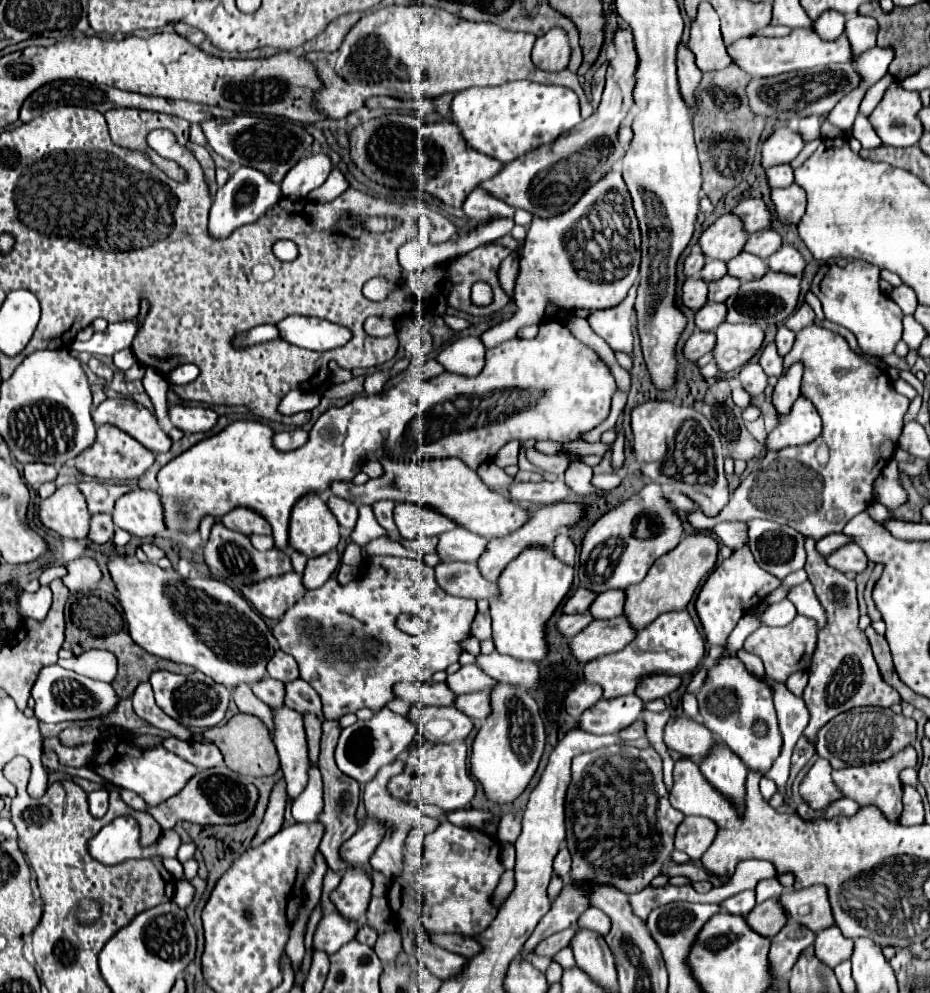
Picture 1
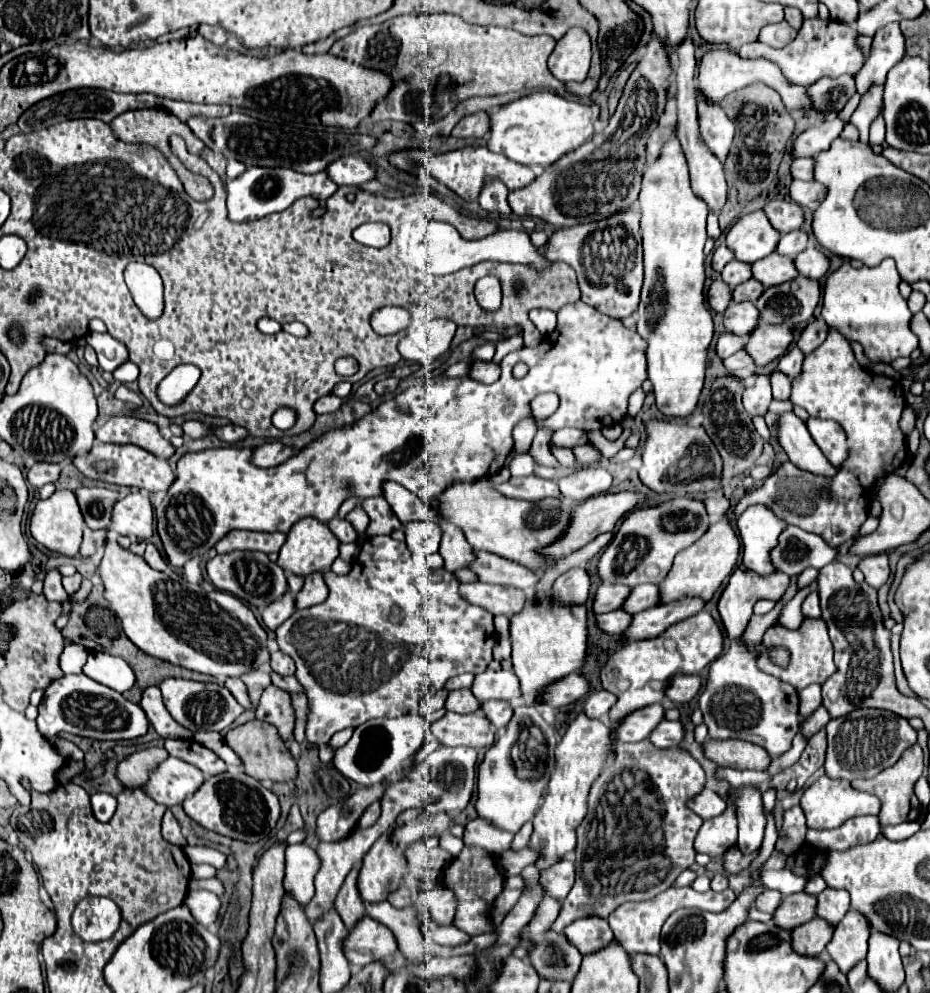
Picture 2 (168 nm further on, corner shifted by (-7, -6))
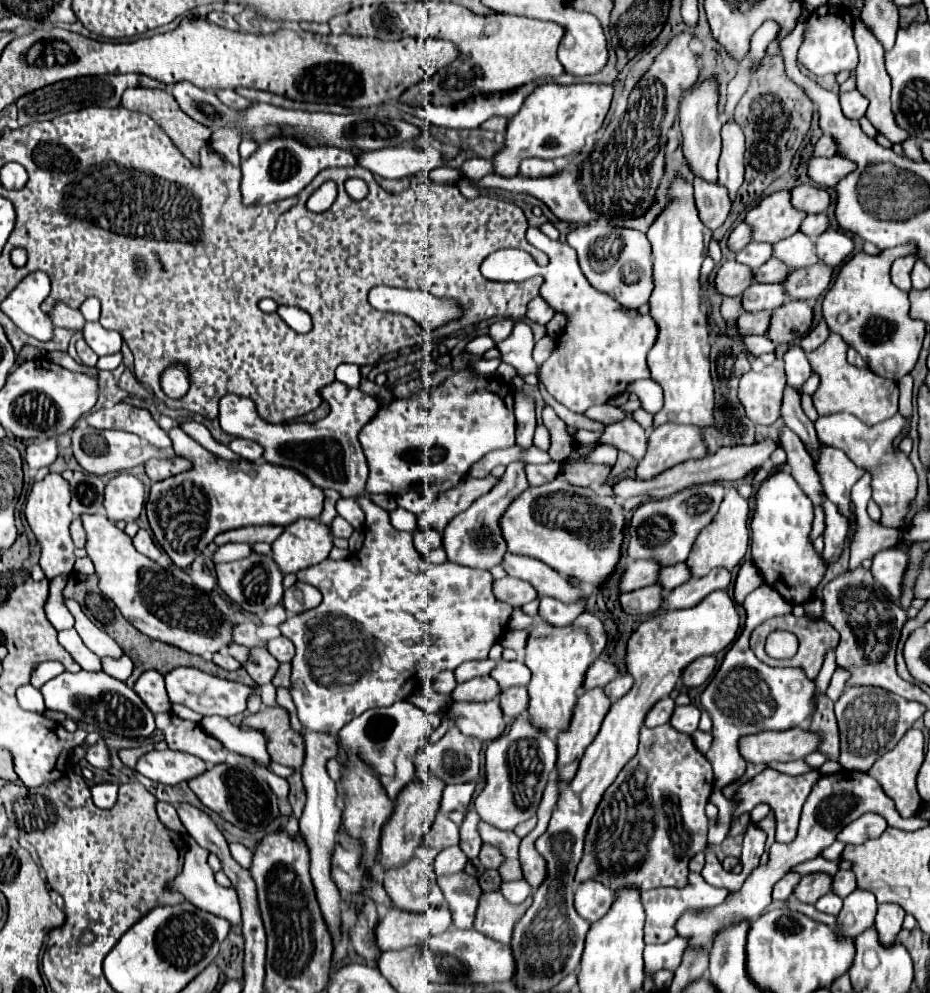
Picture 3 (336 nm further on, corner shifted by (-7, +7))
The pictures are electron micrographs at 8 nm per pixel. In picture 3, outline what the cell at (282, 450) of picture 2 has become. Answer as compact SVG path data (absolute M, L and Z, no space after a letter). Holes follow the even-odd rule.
M233 438L227 446L235 454L243 456L245 460L259 460L263 456L263 448L257 442L251 442L251 440L245 440L245 438Z

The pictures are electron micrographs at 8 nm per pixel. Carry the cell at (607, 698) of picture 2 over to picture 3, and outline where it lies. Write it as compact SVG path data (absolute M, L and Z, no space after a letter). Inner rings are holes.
M623 674L623 676L619 676L617 680L609 682L609 684L607 684L607 688L603 688L603 690L605 690L605 692L611 696L611 700L615 702L615 700L623 698L623 696L631 690L631 686L633 686L631 676L629 676L629 674Z

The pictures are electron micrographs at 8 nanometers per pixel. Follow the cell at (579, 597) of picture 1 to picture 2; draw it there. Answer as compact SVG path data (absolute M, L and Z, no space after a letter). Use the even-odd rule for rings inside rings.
M601 585L593 599L593 613L609 613L619 609L629 591L631 589L625 585Z

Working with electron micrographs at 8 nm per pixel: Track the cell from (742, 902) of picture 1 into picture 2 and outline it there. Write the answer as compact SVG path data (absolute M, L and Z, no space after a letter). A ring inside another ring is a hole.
M767 889L767 891L763 891L761 895L759 895L759 899L755 899L755 907L759 909L759 911L763 911L763 913L773 913L775 909L777 909L777 905L781 903L781 893L779 891L771 891L771 889Z

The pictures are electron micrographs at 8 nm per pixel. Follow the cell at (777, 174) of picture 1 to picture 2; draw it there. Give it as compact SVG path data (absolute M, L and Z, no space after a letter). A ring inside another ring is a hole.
M795 159L791 163L791 177L801 181L813 179L813 159Z

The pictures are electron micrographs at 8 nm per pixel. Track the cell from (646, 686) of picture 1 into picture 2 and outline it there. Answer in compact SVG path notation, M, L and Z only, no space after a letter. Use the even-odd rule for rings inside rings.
M677 675L671 679L665 697L671 699L673 703L689 703L701 687L701 679L697 675Z

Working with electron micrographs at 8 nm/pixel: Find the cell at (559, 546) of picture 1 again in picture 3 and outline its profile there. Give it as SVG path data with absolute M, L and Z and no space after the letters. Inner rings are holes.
M541 598L541 606L539 606L539 616L545 622L551 622L551 626L567 626L571 624L581 612L585 610L585 604L577 602L577 604L563 604L555 598Z

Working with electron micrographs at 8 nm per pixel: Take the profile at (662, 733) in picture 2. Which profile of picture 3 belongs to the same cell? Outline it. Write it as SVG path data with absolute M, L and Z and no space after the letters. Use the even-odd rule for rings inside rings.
M689 704L689 706L677 706L669 724L675 730L679 730L679 732L693 734L697 730L697 726L699 726L699 716L701 716L701 712L693 704Z

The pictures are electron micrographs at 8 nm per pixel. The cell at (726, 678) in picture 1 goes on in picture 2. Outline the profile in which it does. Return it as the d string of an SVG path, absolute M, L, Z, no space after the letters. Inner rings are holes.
M737 641L709 665L709 677L699 695L699 707L711 739L745 739L761 745L771 757L789 751L799 731L799 697L795 687L759 671L757 653L751 653Z

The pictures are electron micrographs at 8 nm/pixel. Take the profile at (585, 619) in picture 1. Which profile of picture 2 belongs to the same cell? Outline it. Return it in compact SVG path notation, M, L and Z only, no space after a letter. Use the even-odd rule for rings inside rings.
M621 609L609 611L609 613L603 613L603 615L595 617L595 625L603 633L609 633L609 635L621 635L629 627L629 621L631 621L631 615L621 611Z

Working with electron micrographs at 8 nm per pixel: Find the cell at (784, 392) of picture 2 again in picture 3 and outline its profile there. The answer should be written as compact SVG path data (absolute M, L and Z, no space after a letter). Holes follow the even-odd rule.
M791 386L785 388L785 398L783 398L783 414L781 418L785 420L785 426L791 428L805 444L805 448L809 448L809 452L819 452L821 442L817 440L817 432L813 422L805 416L803 408L801 408L801 400L799 394L795 394L795 390Z

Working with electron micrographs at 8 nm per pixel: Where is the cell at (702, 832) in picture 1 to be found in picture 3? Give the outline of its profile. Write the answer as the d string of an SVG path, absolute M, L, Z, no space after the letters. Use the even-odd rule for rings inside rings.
M767 768L765 772L761 772L759 776L755 776L751 782L743 784L735 796L735 800L739 802L739 808L735 810L735 816L743 814L743 812L751 812L757 804L767 804L776 820L775 840L777 842L791 842L797 836L797 826L799 826L799 816L801 816L801 808L809 796L809 792L813 790L815 782L821 778L821 774L817 770L811 770L807 774L799 774L799 776L789 776L783 772L777 772L773 768Z

